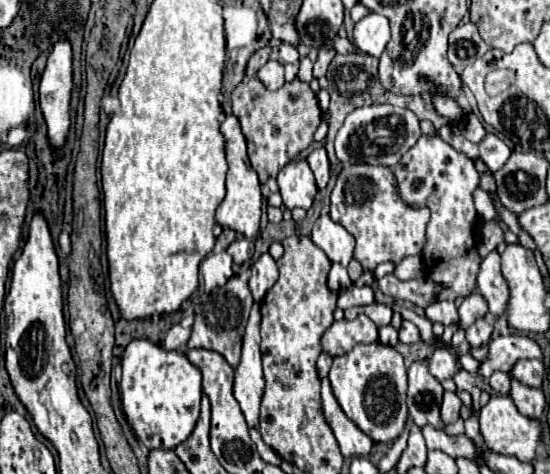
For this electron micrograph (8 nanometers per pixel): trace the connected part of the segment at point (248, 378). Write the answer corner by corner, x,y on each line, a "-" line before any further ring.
255,303
251,309
247,329
245,329
243,357
241,357
239,367
235,369
235,385
233,385
235,399
249,427
259,425
259,407
261,407
261,397
265,389
265,379
261,371
261,351
259,351
259,343
261,343
259,323
261,323
259,303

